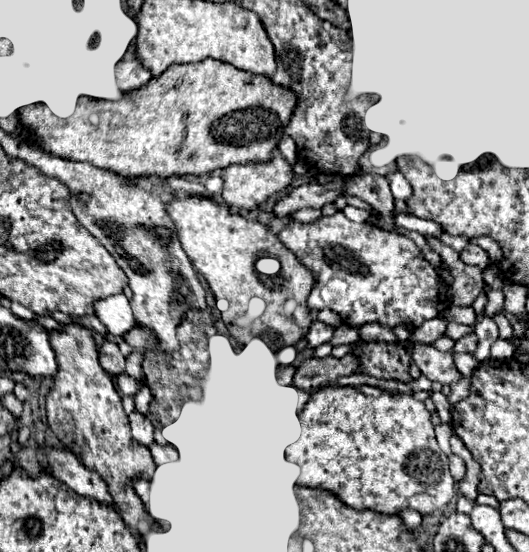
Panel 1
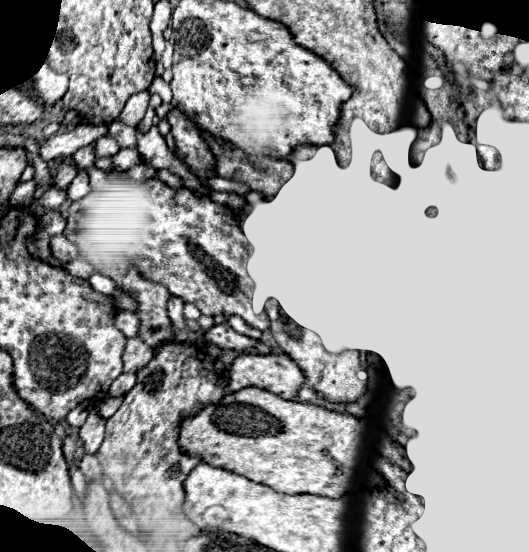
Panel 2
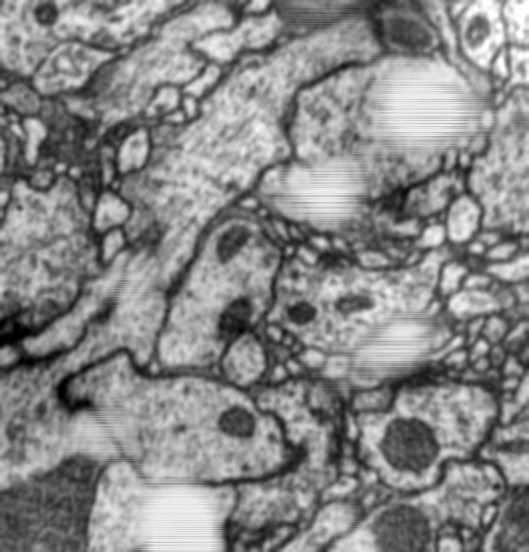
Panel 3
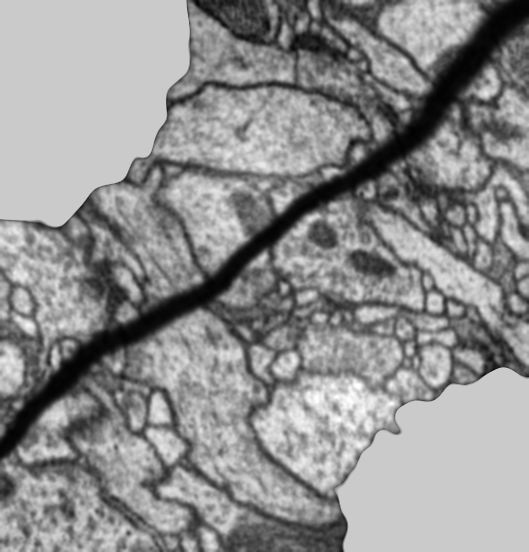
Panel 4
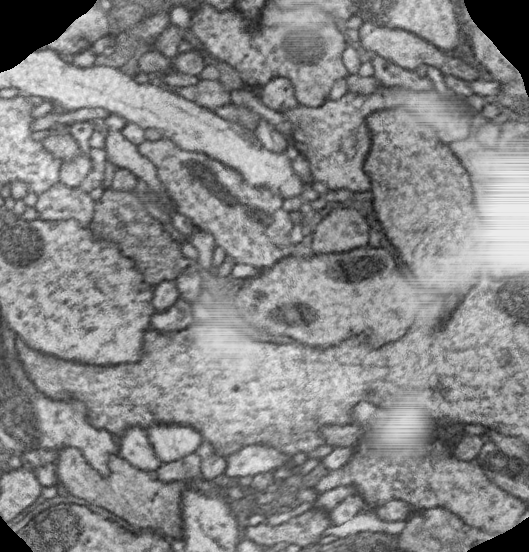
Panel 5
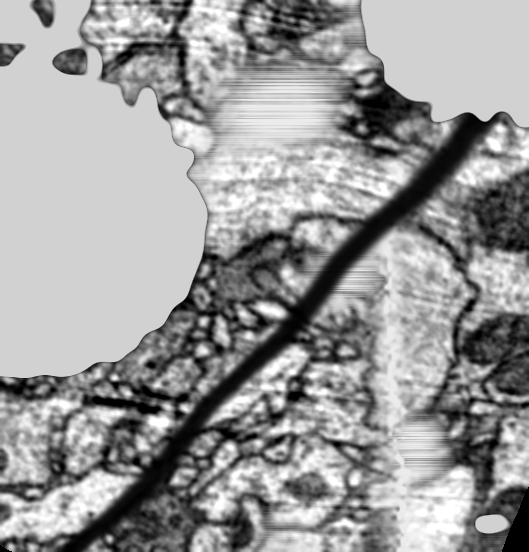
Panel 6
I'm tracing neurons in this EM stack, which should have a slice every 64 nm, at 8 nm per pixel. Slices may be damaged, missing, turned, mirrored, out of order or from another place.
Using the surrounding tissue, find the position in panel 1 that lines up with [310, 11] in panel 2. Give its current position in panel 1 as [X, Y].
[339, 524]

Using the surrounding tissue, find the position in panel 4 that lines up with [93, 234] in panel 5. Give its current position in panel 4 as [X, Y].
[375, 387]

